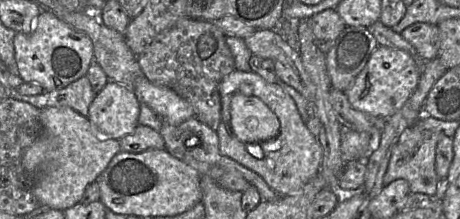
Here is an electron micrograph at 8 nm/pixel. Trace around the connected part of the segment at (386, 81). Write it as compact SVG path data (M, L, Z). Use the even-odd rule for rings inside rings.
M378 45L366 66L344 91L350 104L371 117L388 118L398 111L414 92L420 80L420 65L404 50Z

